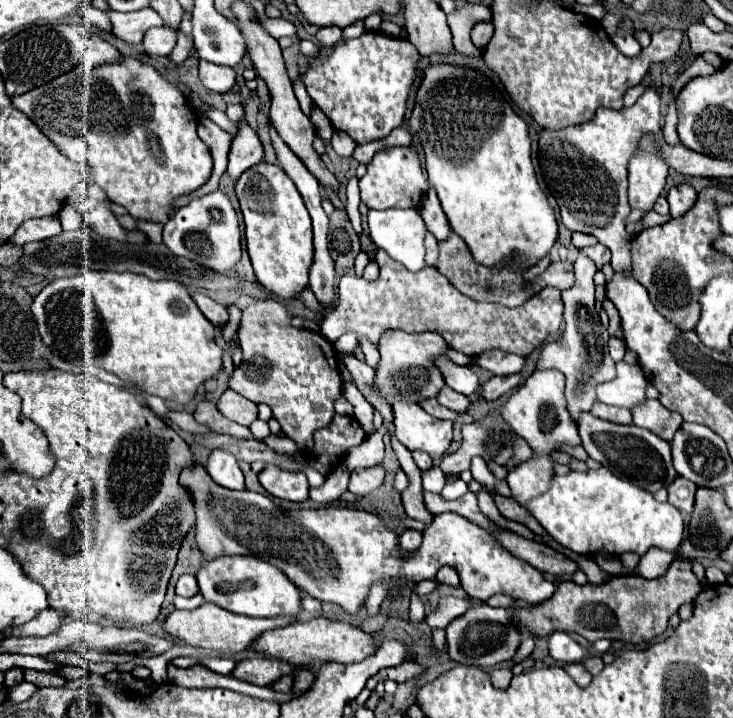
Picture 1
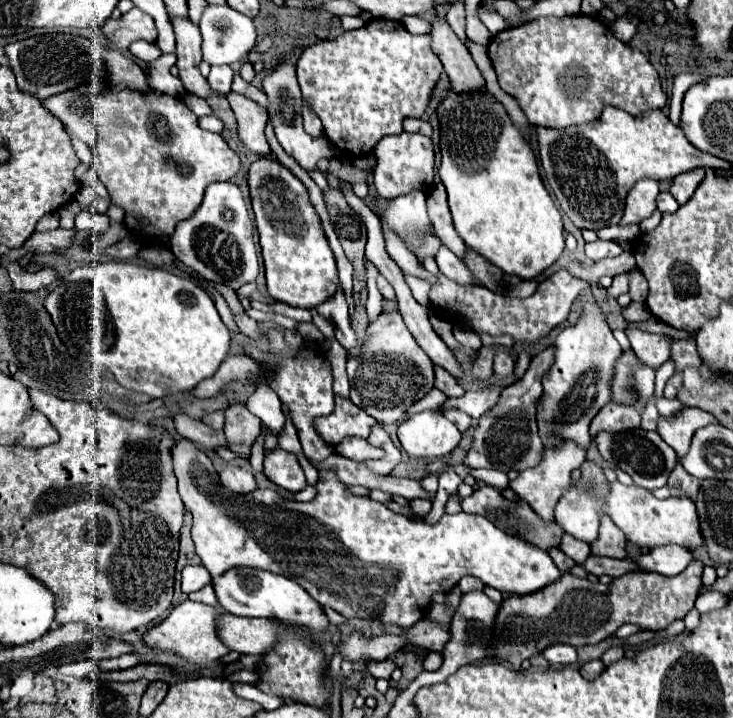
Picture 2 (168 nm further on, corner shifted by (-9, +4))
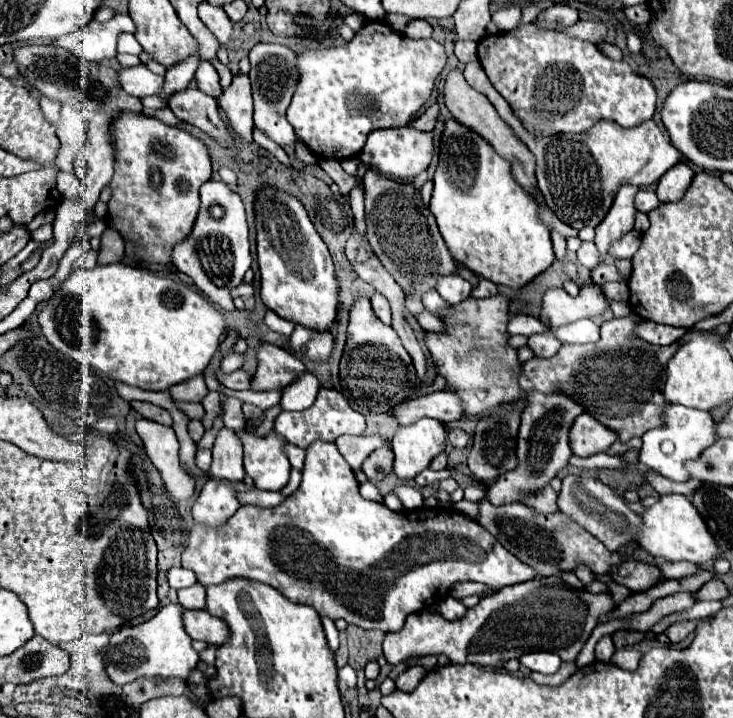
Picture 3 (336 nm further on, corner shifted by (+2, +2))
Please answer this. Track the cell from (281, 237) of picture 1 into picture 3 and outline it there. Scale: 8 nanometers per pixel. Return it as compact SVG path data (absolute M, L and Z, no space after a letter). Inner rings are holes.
M261 187L255 199L257 261L261 273L261 301L283 319L313 329L329 329L339 305L339 285L329 249L313 227L305 205L291 193Z

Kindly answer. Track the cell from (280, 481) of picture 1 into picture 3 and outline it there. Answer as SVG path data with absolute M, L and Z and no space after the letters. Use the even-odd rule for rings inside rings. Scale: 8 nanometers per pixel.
M239 429L245 457L243 465L257 489L281 491L289 481L289 459L283 451L285 439L271 431L267 437L257 437L247 429Z

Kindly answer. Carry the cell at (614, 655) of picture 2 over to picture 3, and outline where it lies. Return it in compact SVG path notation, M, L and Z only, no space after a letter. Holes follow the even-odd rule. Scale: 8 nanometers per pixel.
M607 635L607 637L603 637L603 639L597 643L597 647L595 647L595 659L597 659L597 661L603 661L603 663L609 663L611 657L613 657L613 653L615 653L613 641L611 641L611 637Z

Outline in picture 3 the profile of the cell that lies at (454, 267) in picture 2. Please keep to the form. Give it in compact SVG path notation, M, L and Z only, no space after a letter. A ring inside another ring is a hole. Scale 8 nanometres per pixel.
M457 273L441 275L439 281L437 281L437 291L439 291L439 295L441 295L447 303L451 303L451 305L457 305L457 303L469 299L471 289L473 289L473 285L471 285L469 281L465 281L463 277L459 277Z

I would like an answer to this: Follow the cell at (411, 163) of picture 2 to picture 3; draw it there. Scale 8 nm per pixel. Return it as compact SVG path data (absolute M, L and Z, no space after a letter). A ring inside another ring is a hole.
M409 125L399 127L399 129L379 129L373 131L367 137L367 143L361 151L361 161L365 165L369 165L373 171L379 171L383 175L401 179L401 181L411 181L413 177L417 177L419 173L423 173L433 157L433 141L431 141L431 133L423 133L417 131Z

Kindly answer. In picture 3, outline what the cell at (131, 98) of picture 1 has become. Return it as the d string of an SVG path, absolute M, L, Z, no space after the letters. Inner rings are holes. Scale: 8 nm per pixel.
M121 111L111 121L111 143L115 149L115 175L109 183L111 199L109 199L109 227L117 229L125 239L125 253L135 255L145 263L169 263L169 247L179 243L189 235L193 221L199 211L199 187L211 179L211 155L209 147L197 139L195 135L187 133L185 129L171 127L159 121L153 115Z

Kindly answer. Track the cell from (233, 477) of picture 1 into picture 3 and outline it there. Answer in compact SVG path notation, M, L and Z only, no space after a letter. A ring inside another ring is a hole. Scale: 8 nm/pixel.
M209 479L193 505L193 517L195 521L217 525L225 523L225 519L229 519L239 507L241 503L229 481Z

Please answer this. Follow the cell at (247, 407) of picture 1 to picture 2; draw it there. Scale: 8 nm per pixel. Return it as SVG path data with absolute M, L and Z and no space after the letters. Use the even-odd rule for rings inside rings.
M244 403L230 405L224 411L224 435L228 437L228 449L242 459L250 457L250 449L258 439L262 421L252 415Z

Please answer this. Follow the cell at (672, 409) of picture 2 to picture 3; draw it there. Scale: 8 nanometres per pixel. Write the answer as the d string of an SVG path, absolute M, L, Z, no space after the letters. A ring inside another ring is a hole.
M675 403L661 407L661 419L663 419L663 425L643 435L643 447L641 447L639 461L659 471L663 477L669 477L673 481L687 481L689 475L683 469L683 461L695 459L697 455L701 455L705 447L713 445L717 439L715 429L713 429L713 419L707 411L685 407L685 405L675 405Z

